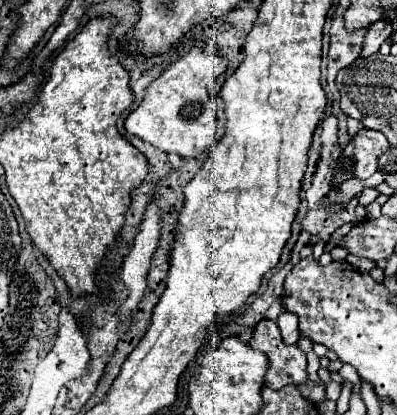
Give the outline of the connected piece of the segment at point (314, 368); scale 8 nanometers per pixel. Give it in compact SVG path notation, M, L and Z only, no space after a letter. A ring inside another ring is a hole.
M310 352L310 354L308 354L308 376L310 376L310 380L312 380L314 384L322 384L322 380L318 378L318 368L320 368L318 356L316 356L314 352Z

